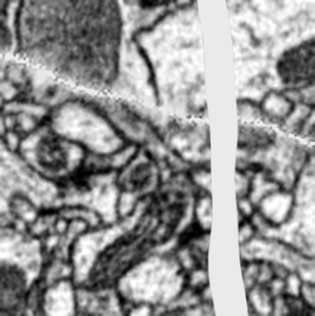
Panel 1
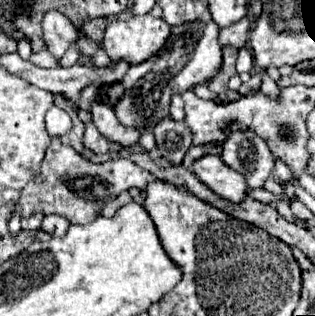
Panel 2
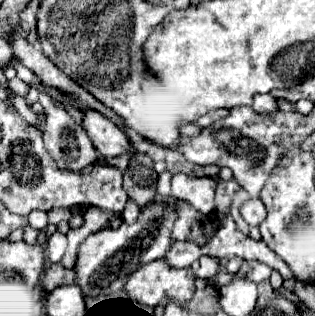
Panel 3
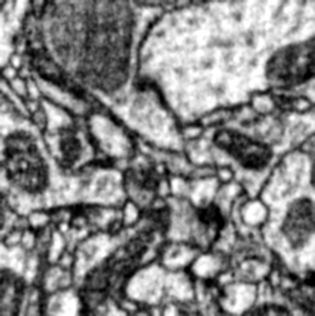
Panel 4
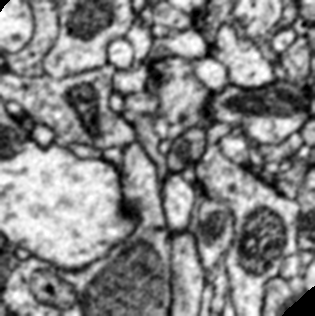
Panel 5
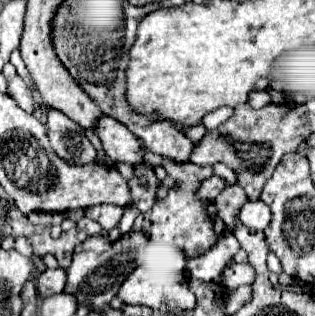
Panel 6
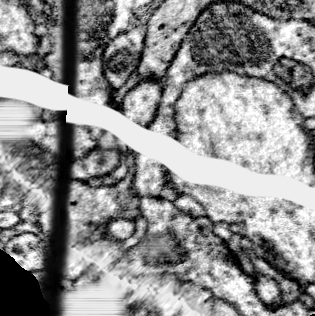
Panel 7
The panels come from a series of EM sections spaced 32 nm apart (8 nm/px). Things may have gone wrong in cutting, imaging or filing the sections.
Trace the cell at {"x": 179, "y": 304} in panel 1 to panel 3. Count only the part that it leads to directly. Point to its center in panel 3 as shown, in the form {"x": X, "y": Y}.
{"x": 207, "y": 297}

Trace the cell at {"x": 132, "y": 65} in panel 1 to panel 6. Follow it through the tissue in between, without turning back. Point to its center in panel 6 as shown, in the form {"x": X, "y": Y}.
{"x": 93, "y": 33}

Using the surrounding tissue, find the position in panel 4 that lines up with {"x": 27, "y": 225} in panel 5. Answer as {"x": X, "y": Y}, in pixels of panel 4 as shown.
{"x": 213, "y": 22}

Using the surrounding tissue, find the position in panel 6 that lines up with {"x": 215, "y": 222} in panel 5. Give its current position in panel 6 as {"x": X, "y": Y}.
{"x": 72, "y": 147}

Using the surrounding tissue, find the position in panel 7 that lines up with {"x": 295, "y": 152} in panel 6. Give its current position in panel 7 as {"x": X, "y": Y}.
{"x": 183, "y": 283}

